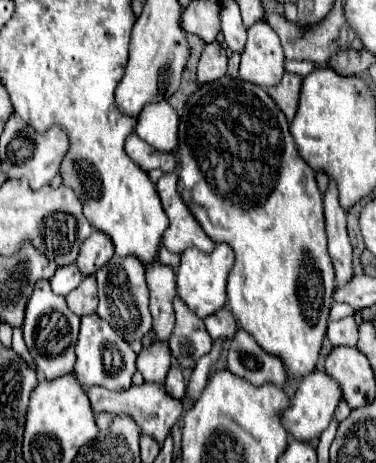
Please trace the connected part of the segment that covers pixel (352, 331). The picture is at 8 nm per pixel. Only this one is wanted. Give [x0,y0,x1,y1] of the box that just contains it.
[328,316,358,346]

